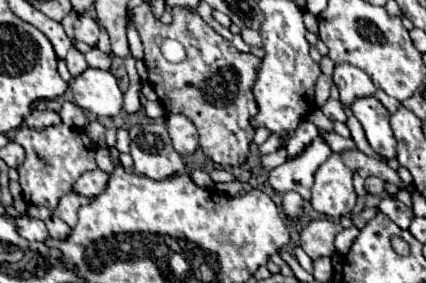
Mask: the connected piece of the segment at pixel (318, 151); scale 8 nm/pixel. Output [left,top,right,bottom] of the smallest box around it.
[267,137,329,201]

